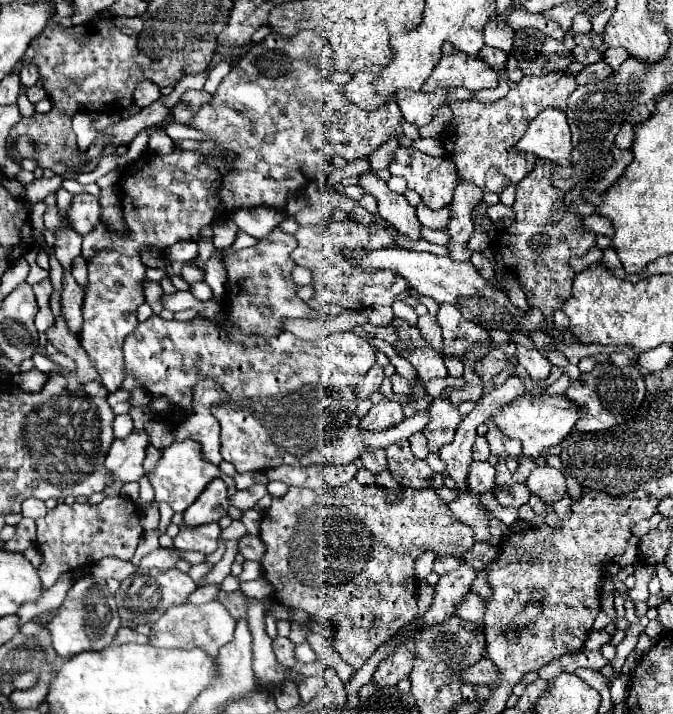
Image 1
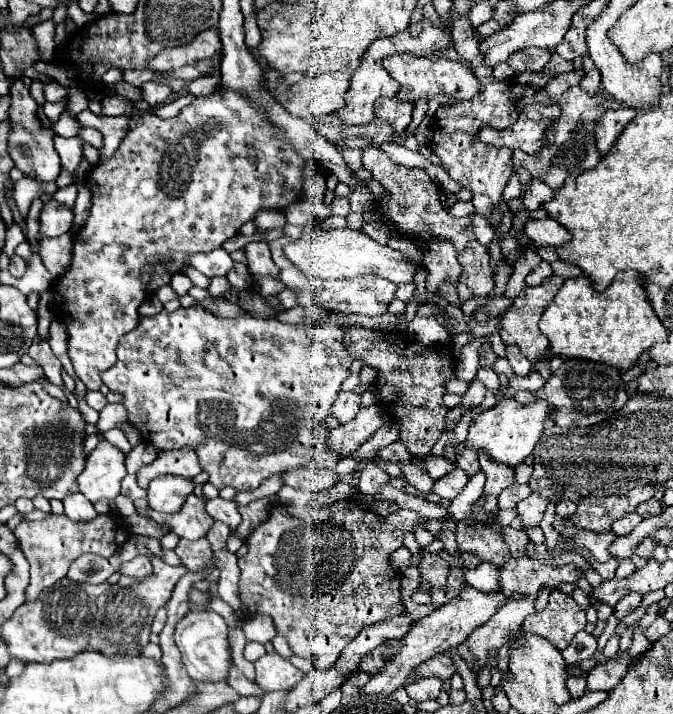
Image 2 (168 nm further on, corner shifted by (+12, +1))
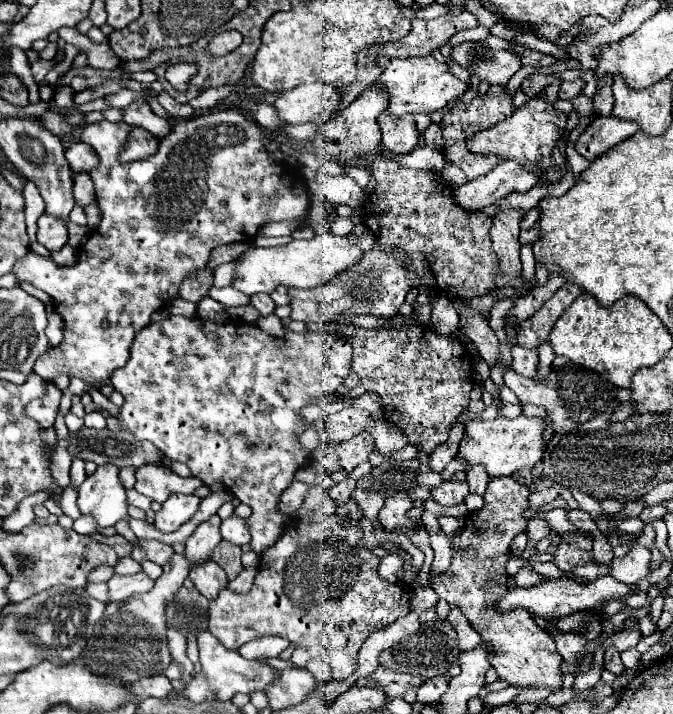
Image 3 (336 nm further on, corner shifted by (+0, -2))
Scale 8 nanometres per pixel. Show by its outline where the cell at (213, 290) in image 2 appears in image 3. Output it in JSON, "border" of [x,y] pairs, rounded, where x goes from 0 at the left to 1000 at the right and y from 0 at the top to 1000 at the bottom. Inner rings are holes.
{"border":[[[475,328],[461,336],[434,336],[422,345],[407,347],[371,347],[354,364],[348,375],[345,401],[366,412],[377,415],[380,409],[404,412],[413,401],[425,403],[470,403],[470,398],[481,398],[493,392],[493,387],[505,384],[511,375],[529,370],[538,359],[538,350],[529,345],[526,331],[496,331],[496,328]]]}

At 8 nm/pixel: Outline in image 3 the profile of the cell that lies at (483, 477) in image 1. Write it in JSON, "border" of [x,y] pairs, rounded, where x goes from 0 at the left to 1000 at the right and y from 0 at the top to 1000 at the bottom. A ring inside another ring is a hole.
{"border":[[[657,675],[654,681],[639,686],[642,700],[651,703],[654,709],[678,709],[686,706],[689,697],[695,695],[695,681],[686,675]]]}

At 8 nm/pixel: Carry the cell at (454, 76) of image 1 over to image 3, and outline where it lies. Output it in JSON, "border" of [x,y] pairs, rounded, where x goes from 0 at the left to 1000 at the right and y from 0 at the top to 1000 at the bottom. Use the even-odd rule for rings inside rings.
{"border":[[[559,78],[559,90],[565,90],[568,104],[562,109],[562,120],[577,129],[577,157],[585,162],[618,160],[618,157],[648,157],[657,154],[669,140],[684,137],[695,118],[681,112],[663,87],[651,87],[645,78],[630,81],[568,81]]]}

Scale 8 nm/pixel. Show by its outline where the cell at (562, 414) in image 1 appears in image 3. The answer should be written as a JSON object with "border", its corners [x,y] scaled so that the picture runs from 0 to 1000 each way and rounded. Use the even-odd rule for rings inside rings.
{"border":[[[737,585],[731,591],[725,588],[698,588],[689,597],[689,613],[681,627],[681,641],[689,641],[698,653],[716,650],[728,669],[743,667],[761,667],[761,661],[773,655],[790,655],[796,647],[805,644],[805,605],[808,605],[808,588],[802,585]]]}

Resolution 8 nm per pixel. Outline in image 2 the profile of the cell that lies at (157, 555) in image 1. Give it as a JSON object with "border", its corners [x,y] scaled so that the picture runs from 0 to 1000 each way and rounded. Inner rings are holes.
{"border":[[[205,777],[202,783],[196,786],[187,786],[178,791],[178,800],[184,805],[193,805],[193,808],[205,808],[205,811],[214,811],[220,803],[226,803],[226,789],[220,780],[214,777]]]}

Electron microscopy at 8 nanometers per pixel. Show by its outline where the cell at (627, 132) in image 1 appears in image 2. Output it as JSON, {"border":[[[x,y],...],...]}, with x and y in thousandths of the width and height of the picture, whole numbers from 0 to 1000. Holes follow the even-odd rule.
{"border":[[[924,150],[918,155],[900,155],[897,164],[892,164],[889,178],[886,178],[886,206],[892,209],[892,214],[900,217],[909,209],[918,189],[930,178],[930,172],[936,172],[942,164],[945,164],[945,153],[939,150]]]}

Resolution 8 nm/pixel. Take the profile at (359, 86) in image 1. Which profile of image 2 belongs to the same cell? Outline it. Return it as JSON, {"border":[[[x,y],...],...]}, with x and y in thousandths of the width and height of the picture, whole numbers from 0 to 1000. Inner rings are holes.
{"border":[[[508,102],[464,105],[440,116],[440,136],[425,147],[431,161],[464,169],[484,158],[511,153],[511,133],[520,122],[520,108]]]}

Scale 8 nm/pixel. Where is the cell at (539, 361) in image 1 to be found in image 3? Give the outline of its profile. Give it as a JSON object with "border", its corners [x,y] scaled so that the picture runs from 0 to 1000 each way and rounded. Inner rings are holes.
{"border":[[[761,485],[761,518],[776,527],[793,529],[799,521],[799,493]]]}

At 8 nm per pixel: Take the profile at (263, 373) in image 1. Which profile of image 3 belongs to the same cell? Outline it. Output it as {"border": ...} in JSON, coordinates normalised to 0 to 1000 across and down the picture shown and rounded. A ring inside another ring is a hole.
{"border":[[[250,443],[247,448],[220,454],[217,459],[211,459],[193,487],[193,504],[184,515],[175,515],[163,535],[169,541],[172,549],[181,552],[184,566],[175,577],[175,588],[181,594],[184,602],[196,605],[202,613],[208,616],[223,616],[232,622],[232,627],[238,627],[253,644],[264,644],[273,647],[282,658],[285,667],[297,669],[303,678],[315,678],[315,675],[330,675],[360,706],[368,706],[374,711],[374,723],[366,728],[368,745],[374,748],[374,773],[380,773],[383,779],[401,768],[425,742],[425,737],[431,734],[431,725],[425,720],[419,720],[413,714],[413,703],[416,703],[416,692],[434,678],[437,664],[443,655],[455,653],[464,644],[464,633],[455,633],[446,619],[443,619],[443,608],[452,605],[452,591],[446,583],[446,571],[458,569],[464,563],[464,557],[473,557],[478,552],[487,552],[487,541],[508,541],[511,529],[520,524],[517,521],[517,510],[523,504],[523,485],[505,473],[499,473],[499,468],[473,468],[473,465],[455,465],[455,468],[440,468],[440,465],[425,465],[422,476],[404,473],[398,468],[392,468],[383,457],[357,451],[357,448],[339,448],[336,454],[321,454],[315,448],[300,448],[300,445],[273,445],[273,443]]]}

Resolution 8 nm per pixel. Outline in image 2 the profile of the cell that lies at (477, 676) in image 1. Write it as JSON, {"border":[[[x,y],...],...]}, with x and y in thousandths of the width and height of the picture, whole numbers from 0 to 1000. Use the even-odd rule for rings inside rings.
{"border":[[[654,915],[654,917],[642,920],[639,926],[633,926],[630,931],[624,931],[624,937],[618,937],[618,943],[612,945],[612,951],[606,951],[603,957],[612,957],[618,948],[630,948],[630,945],[633,945],[633,948],[645,945],[645,948],[651,948],[651,951],[657,951],[657,954],[669,954],[675,943],[681,943],[675,926],[672,926],[666,917]]]}

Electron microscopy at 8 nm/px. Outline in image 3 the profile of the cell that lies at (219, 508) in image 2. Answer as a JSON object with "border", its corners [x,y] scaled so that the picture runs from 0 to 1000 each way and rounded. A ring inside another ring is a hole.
{"border":[[[354,723],[336,725],[327,739],[330,739],[330,754],[351,762],[351,765],[360,765],[360,762],[371,759],[371,745],[366,739],[366,731]]]}

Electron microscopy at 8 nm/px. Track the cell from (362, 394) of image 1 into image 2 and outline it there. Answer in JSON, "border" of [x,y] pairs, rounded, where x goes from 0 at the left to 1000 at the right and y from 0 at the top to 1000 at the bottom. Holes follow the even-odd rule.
{"border":[[[505,548],[499,562],[496,562],[496,573],[493,581],[505,590],[505,592],[517,592],[529,584],[535,573],[535,550],[529,548]]]}

